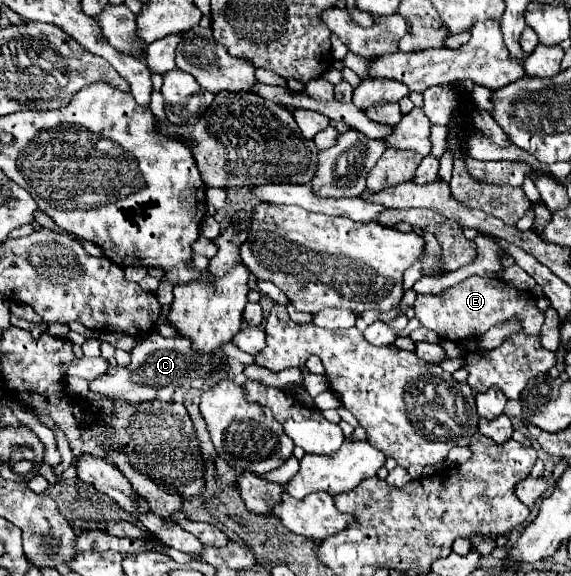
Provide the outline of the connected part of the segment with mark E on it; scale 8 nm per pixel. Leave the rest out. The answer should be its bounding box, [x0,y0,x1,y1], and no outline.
[414,276,544,342]

